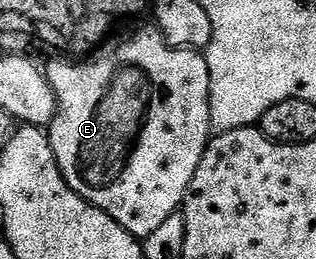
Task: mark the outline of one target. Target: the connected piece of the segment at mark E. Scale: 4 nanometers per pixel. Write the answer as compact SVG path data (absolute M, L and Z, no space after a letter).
M155 26L143 28L140 32L133 33L128 40L121 41L116 48L109 48L96 51L94 55L82 62L72 62L67 58L55 58L52 59L55 61L51 65L46 65L47 80L55 95L55 116L49 125L49 135L53 154L57 158L61 174L69 187L78 196L85 198L105 214L109 214L109 218L116 220L131 236L145 238L149 234L153 234L153 230L162 226L165 223L165 218L176 215L182 209L183 199L189 190L189 182L193 182L193 174L197 174L197 166L201 166L201 158L212 139L209 66L206 55L202 51L190 48L171 48Z

